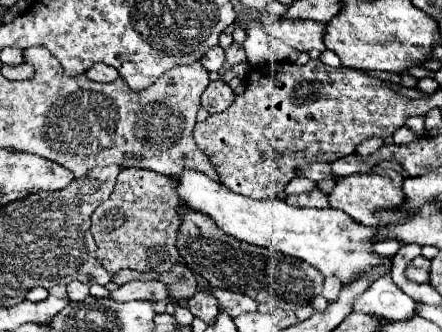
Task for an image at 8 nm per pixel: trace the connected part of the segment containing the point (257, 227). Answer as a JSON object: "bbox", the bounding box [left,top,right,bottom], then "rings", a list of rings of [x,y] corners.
{"bbox":[175,168,387,282],"rings":[[[187,168],[181,178],[175,178],[175,182],[179,184],[175,186],[175,192],[179,194],[181,202],[187,208],[213,218],[225,234],[247,244],[265,246],[287,256],[301,258],[315,266],[323,276],[335,274],[341,282],[349,282],[355,274],[387,260],[375,256],[371,250],[371,238],[377,234],[377,228],[357,224],[351,216],[345,216],[345,212],[337,212],[335,208],[295,208],[283,198],[255,200],[251,196],[231,192],[223,184],[191,168]]]}

